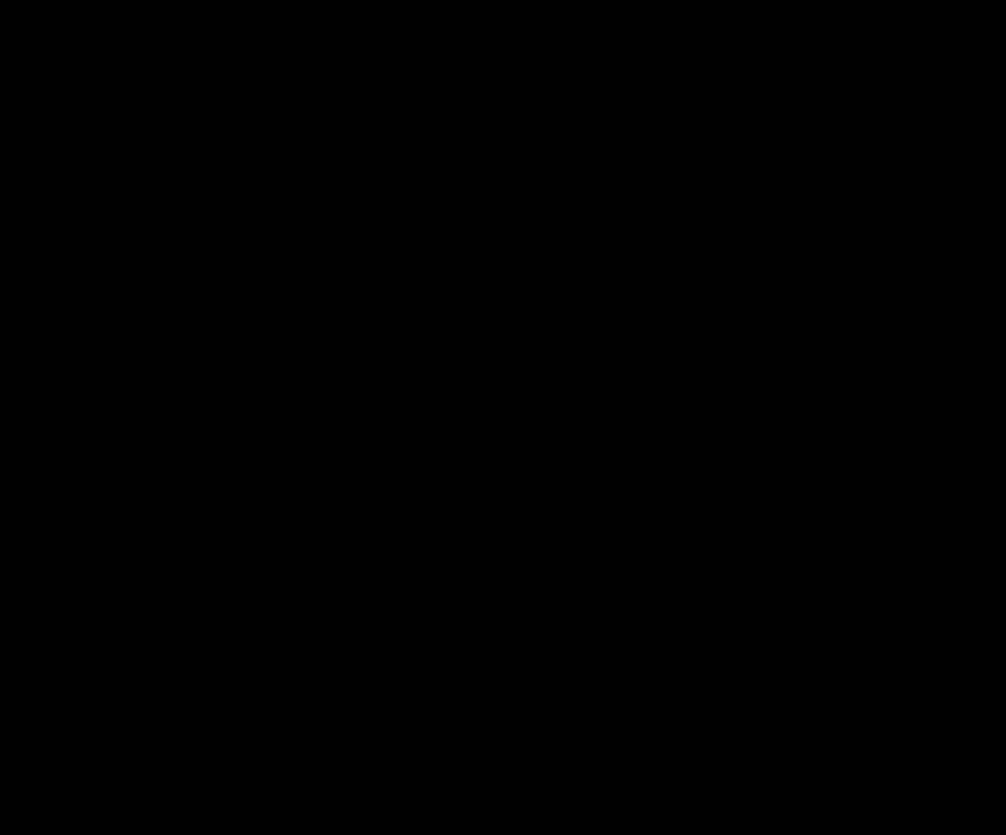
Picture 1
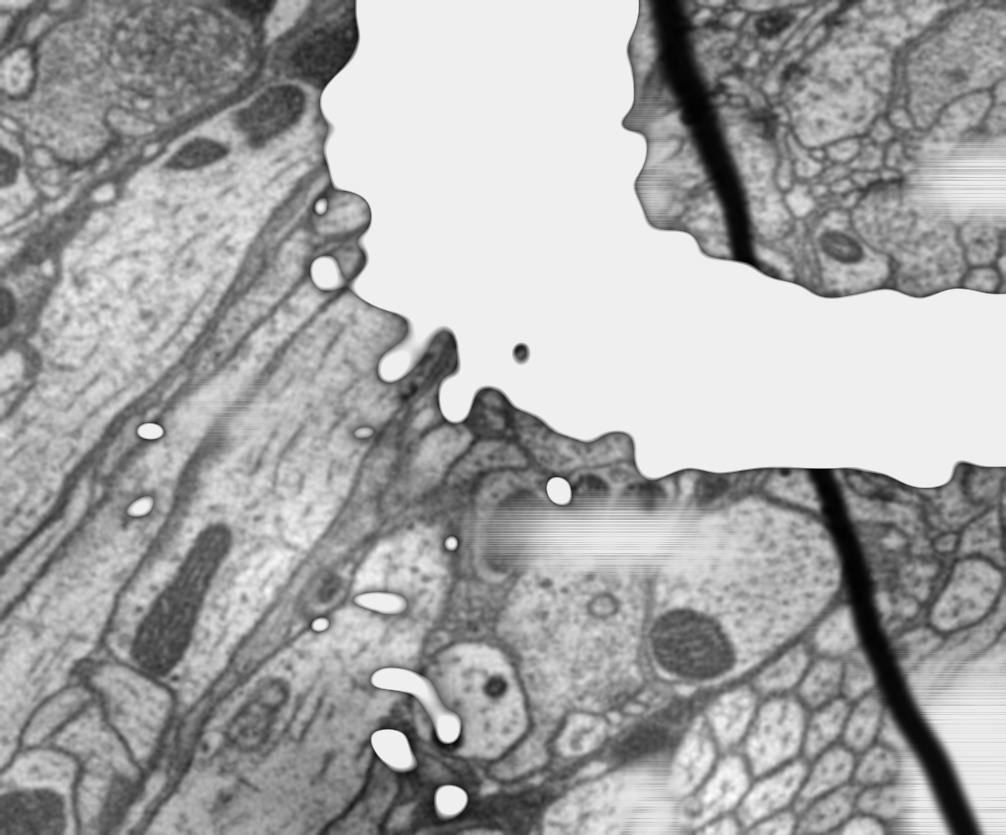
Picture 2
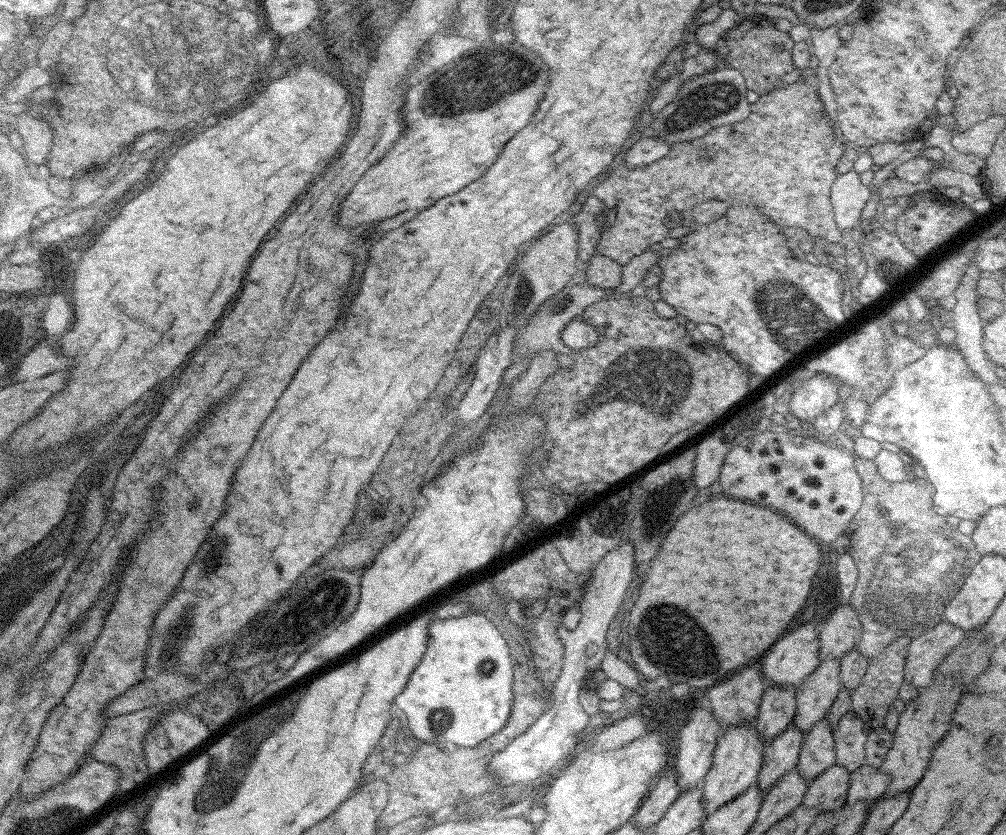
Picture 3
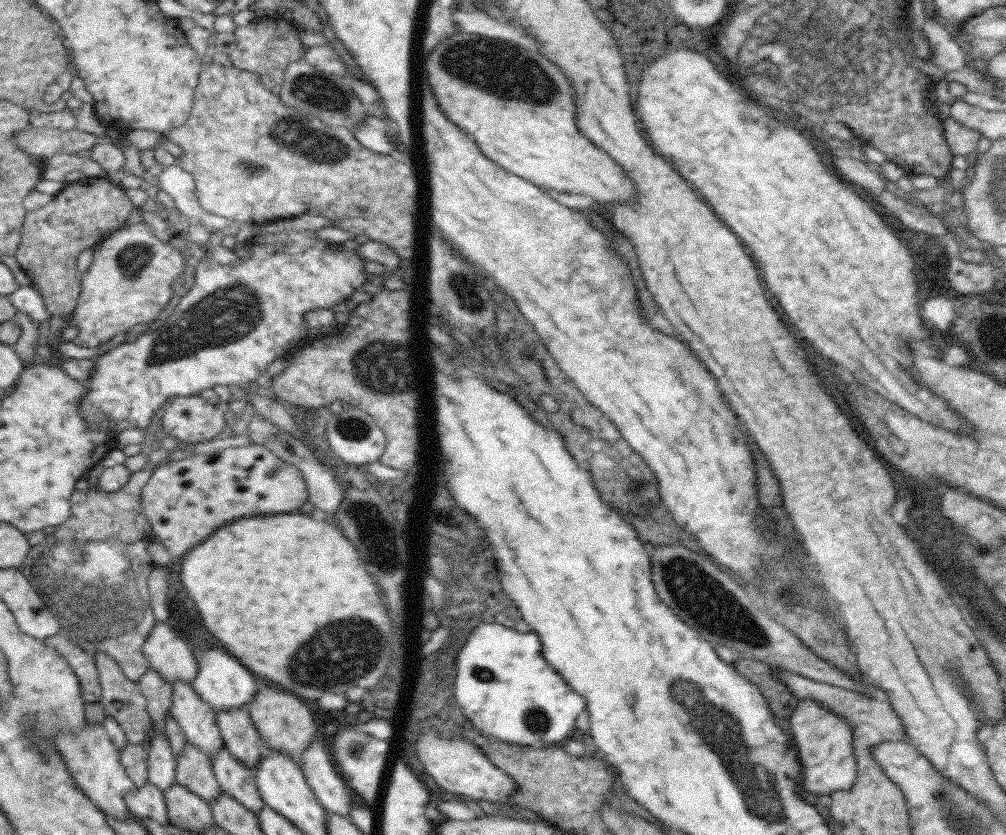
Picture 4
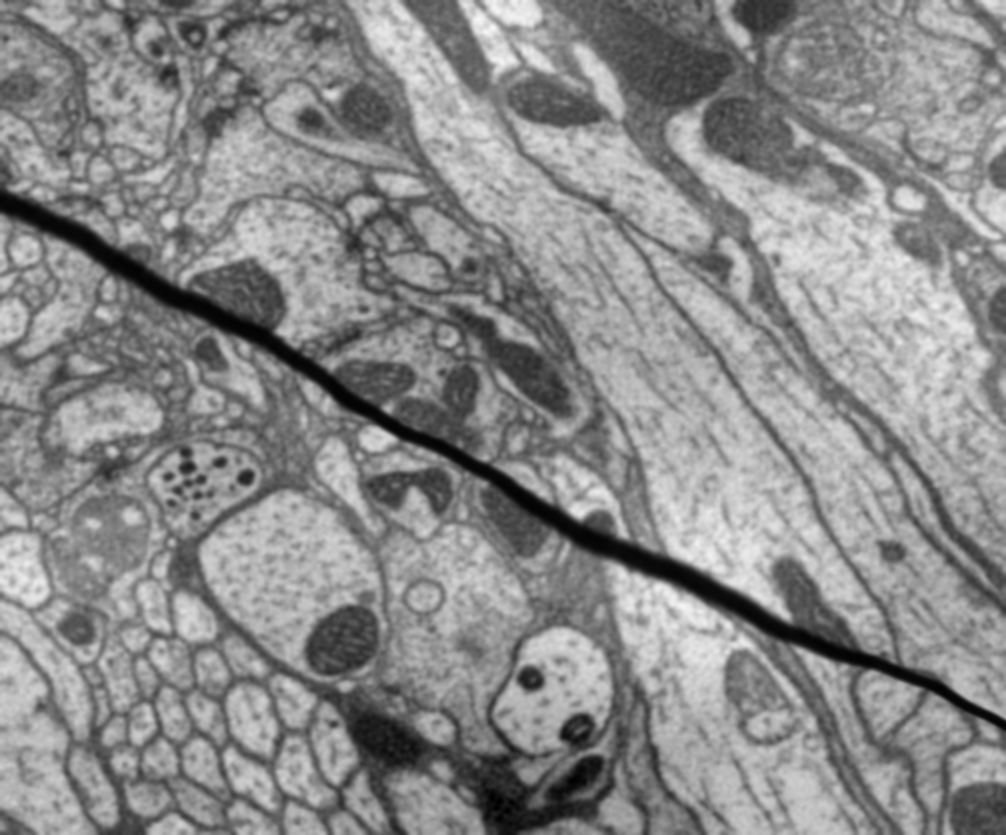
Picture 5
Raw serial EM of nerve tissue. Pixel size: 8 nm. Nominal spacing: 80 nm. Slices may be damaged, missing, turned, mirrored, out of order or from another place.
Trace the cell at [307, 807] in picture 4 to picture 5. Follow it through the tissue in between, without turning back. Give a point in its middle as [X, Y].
[247, 705]

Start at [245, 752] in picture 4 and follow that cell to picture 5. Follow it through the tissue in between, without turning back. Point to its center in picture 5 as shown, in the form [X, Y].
[212, 675]

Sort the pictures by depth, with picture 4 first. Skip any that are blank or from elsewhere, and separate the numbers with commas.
4, 3, 2, 5

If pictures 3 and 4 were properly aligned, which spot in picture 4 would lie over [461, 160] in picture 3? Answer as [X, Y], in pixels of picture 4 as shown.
[529, 154]

